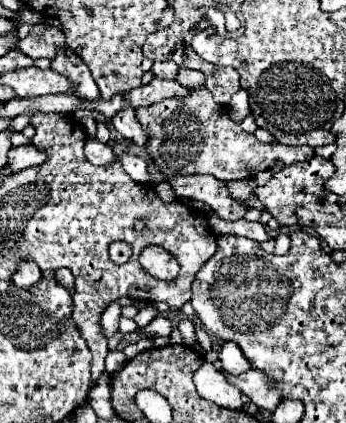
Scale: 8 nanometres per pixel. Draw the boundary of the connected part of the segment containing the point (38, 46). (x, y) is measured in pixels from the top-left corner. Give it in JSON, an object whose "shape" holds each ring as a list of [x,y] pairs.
{"shape":[[[39,24],[33,26],[31,32],[17,42],[17,50],[31,56],[31,58],[49,58],[53,60],[59,48],[69,50],[65,44],[63,30],[53,24]]]}

